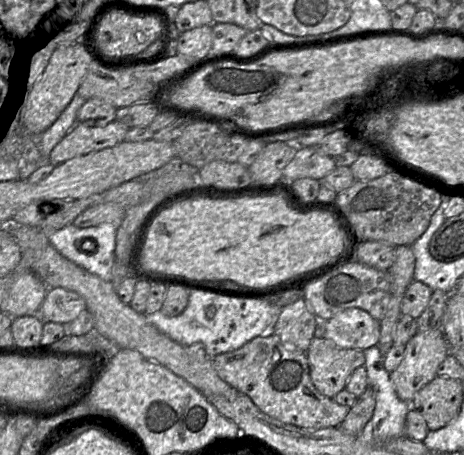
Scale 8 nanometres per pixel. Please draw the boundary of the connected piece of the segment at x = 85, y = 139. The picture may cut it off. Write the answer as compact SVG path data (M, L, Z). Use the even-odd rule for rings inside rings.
M116 120L105 126L77 122L52 150L50 164L59 165L75 157L113 147L124 142L129 129Z

